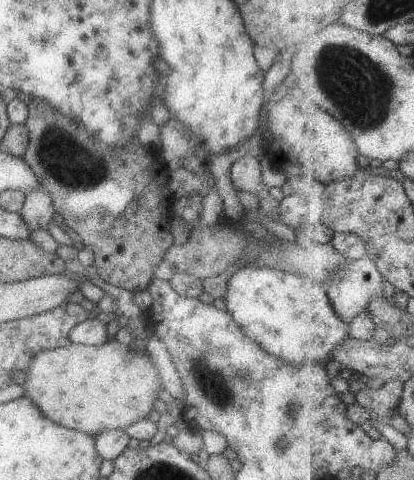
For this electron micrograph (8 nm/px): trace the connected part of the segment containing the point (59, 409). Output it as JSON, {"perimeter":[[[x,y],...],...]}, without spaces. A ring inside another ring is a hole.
{"perimeter":[[[117,339],[106,341],[101,345],[70,343],[55,349],[43,350],[37,354],[33,363],[24,372],[27,373],[27,380],[23,384],[27,390],[25,396],[32,398],[50,420],[66,428],[74,428],[91,435],[125,429],[137,420],[146,419],[146,416],[152,412],[156,400],[166,398],[158,369],[149,352],[136,351],[136,347],[124,345]]]}

